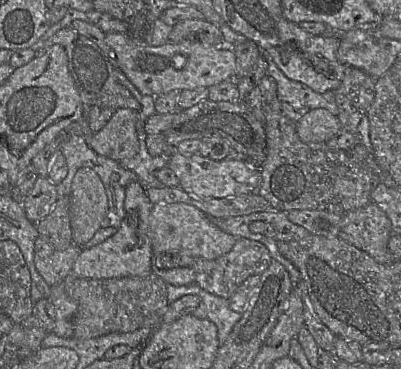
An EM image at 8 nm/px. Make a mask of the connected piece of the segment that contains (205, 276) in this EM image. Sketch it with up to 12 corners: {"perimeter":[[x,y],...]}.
{"perimeter":[[237,238],[218,259],[195,258],[194,283],[229,299],[265,272],[265,246]]}

